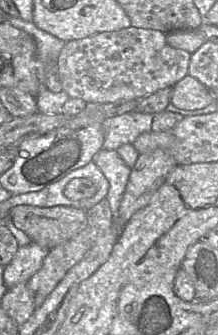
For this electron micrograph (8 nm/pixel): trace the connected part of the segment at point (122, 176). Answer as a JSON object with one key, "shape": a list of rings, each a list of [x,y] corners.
{"shape":[[[101,149],[92,160],[109,182],[107,200],[115,223],[117,212],[131,174],[131,168],[123,161],[116,150]]]}

